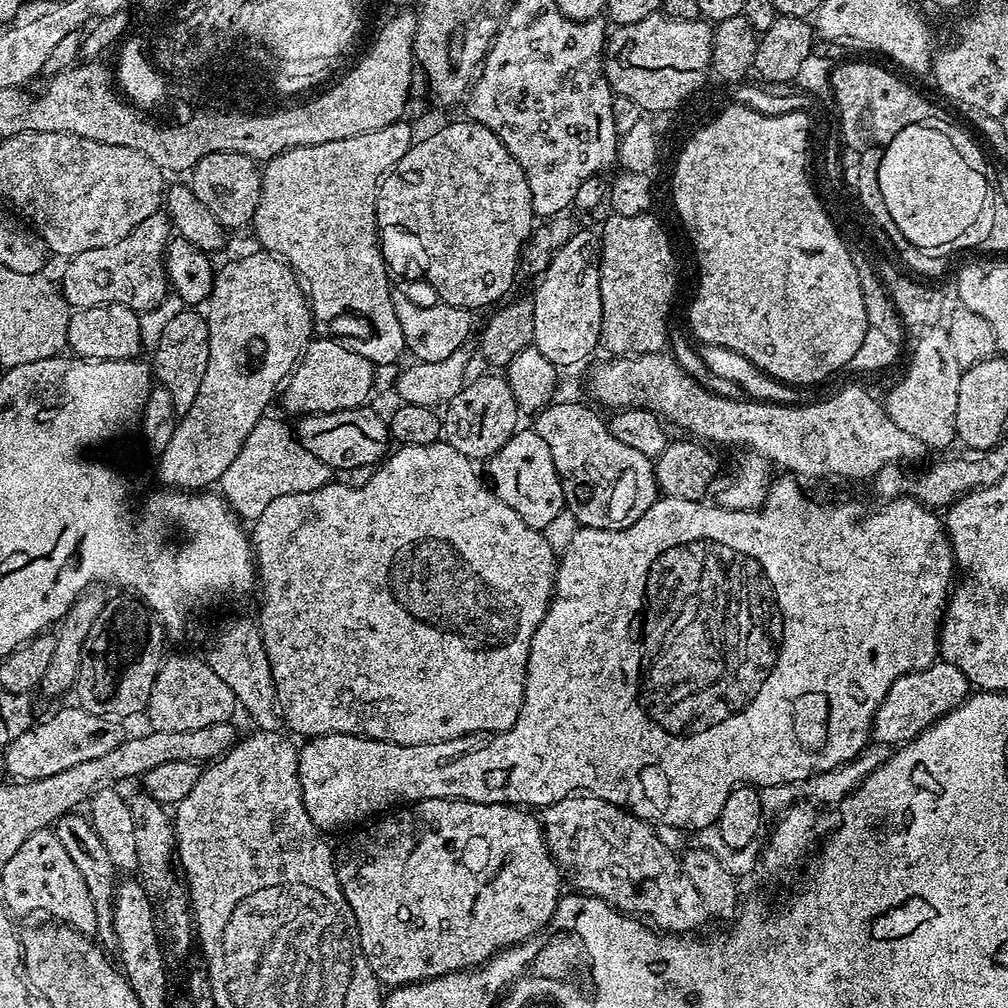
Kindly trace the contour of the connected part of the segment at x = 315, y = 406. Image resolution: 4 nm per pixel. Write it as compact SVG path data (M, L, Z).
M313 339L283 385L284 408L288 412L296 412L295 414L319 414L359 408L367 401L364 400L367 396L373 395L373 367L369 360L362 358L362 354L352 351L347 343Z

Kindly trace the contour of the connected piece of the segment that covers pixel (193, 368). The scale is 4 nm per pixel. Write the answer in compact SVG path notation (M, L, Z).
M183 310L175 315L163 330L160 344L151 353L150 367L154 380L159 387L170 390L172 407L177 413L190 410L190 402L194 402L194 394L198 394L198 386L202 386L202 378L206 374L206 362L210 362L210 330L208 321L196 310Z

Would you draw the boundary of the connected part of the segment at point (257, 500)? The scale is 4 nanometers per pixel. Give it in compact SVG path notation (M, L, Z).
M265 414L256 423L254 430L246 434L236 457L230 466L226 466L226 474L218 481L218 488L228 501L229 508L241 521L254 522L262 510L274 502L274 498L282 498L286 494L302 494L323 486L326 480L320 477L321 469L312 467L316 466L310 450L298 443L289 425L287 428L282 421L275 420L272 414Z

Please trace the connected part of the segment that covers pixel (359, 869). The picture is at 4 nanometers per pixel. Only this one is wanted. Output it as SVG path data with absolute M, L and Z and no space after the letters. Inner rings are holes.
M417 800L373 819L364 827L361 827L361 832L349 842L348 853L345 854L344 861L339 861L336 876L346 894L346 902L350 902L350 910L354 910L366 962L370 962L370 970L374 970L381 985L417 984L451 972L479 968L503 948L512 948L515 944L532 939L533 936L543 933L552 923L556 903L562 895L562 873L548 849L541 817L535 811L525 810L515 804L483 804L469 800Z

